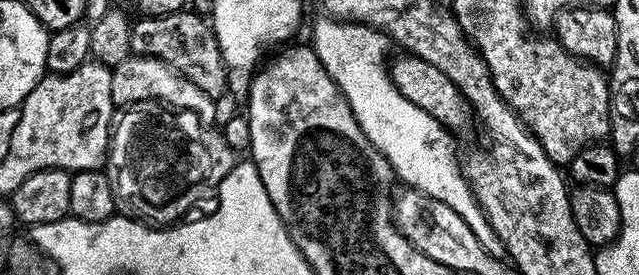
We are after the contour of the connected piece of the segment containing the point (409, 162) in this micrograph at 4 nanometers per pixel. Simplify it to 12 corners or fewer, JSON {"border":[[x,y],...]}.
{"border":[[321,17],[311,46],[406,188],[505,259],[450,132],[394,85],[389,36]]}

